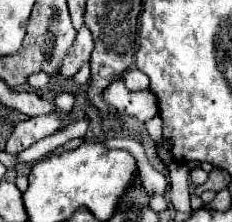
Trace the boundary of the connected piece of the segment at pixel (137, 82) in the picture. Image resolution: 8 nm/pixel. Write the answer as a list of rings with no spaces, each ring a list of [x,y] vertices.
[[[137,68],[129,70],[129,72],[123,76],[123,80],[125,80],[125,86],[127,86],[129,90],[143,90],[143,88],[149,88],[149,76],[143,74],[143,72],[137,70]]]

